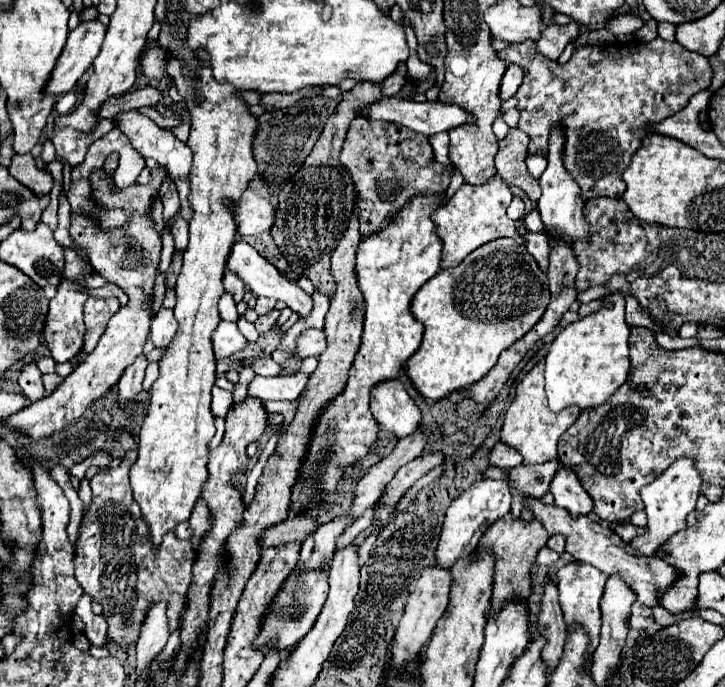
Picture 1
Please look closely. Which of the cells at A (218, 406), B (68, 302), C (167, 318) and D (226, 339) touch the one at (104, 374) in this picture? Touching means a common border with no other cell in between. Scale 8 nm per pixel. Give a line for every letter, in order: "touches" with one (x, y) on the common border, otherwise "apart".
A: apart
B: touches (91, 265)
C: touches (151, 326)
D: apart

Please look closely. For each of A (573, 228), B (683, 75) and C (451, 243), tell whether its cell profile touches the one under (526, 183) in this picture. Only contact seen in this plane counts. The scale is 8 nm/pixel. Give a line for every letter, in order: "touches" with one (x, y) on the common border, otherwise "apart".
A: touches (540, 189)
B: touches (527, 135)
C: touches (504, 181)

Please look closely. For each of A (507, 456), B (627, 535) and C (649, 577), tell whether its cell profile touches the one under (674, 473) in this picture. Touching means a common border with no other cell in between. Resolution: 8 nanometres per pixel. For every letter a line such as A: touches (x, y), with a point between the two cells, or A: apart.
A: apart
B: touches (637, 536)
C: touches (641, 552)

